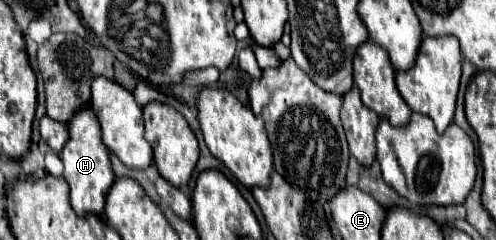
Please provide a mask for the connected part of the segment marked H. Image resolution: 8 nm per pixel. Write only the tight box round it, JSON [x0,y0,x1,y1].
[59,106,115,216]

